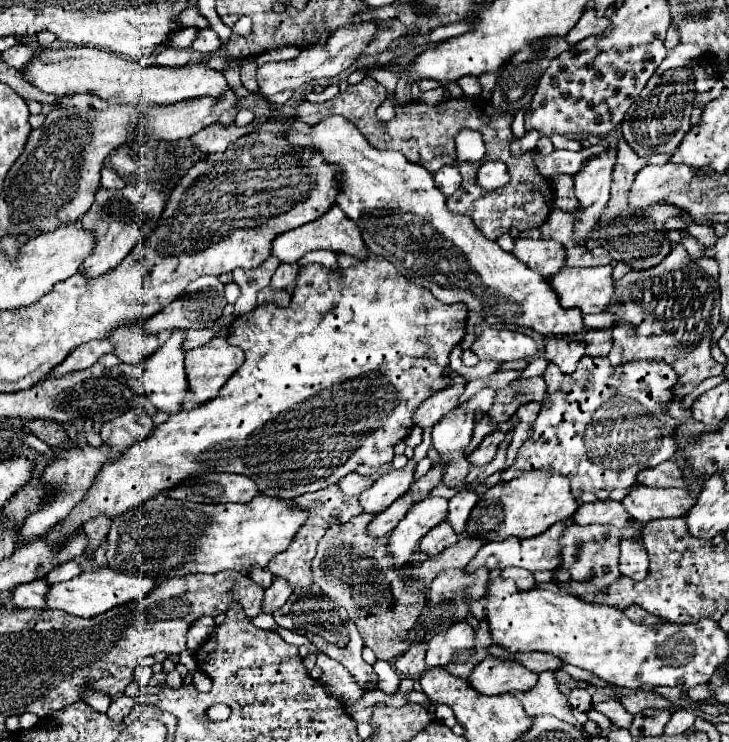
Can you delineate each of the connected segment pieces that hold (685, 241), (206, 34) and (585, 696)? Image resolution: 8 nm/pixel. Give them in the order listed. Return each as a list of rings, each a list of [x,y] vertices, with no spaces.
[[[682,237],[680,239],[680,245],[684,245],[686,249],[688,249],[688,253],[690,253],[690,257],[696,261],[696,259],[700,259],[700,257],[704,257],[704,251],[706,251],[706,247],[704,245],[700,245],[694,237]]]
[[[200,29],[200,37],[192,45],[194,51],[200,51],[202,55],[210,55],[220,49],[220,39],[214,33],[214,29]]]
[[[572,689],[572,691],[570,691],[570,705],[572,705],[576,711],[580,711],[580,713],[588,711],[588,709],[592,707],[590,693],[588,693],[586,689]]]

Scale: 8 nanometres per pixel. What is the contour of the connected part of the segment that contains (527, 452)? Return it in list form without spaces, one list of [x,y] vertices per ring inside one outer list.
[[[582,357],[578,369],[570,375],[558,371],[550,363],[544,371],[547,385],[547,399],[536,419],[534,437],[528,439],[518,453],[516,465],[502,473],[502,481],[510,481],[528,471],[562,471],[562,475],[572,479],[572,495],[578,499],[580,493],[596,493],[600,489],[628,489],[636,483],[636,475],[644,469],[656,467],[678,451],[676,427],[678,423],[668,415],[668,403],[674,399],[672,387],[678,383],[678,373],[662,361],[636,359],[632,363],[622,363],[612,367],[608,359]]]

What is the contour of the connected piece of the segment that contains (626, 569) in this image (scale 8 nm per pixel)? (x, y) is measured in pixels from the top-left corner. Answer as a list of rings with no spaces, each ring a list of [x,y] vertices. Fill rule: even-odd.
[[[622,539],[620,573],[634,581],[642,581],[648,575],[648,553],[642,539]]]

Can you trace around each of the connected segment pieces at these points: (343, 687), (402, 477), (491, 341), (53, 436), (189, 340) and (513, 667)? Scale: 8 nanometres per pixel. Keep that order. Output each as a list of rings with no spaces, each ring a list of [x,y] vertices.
[[[318,655],[316,661],[318,667],[322,667],[324,677],[320,679],[320,683],[336,697],[342,701],[356,701],[360,699],[366,691],[362,687],[358,687],[358,683],[354,683],[354,679],[348,675],[348,671],[334,659],[326,657],[326,655]]]
[[[410,459],[402,469],[394,469],[378,477],[376,483],[360,495],[360,505],[364,507],[364,511],[380,513],[386,507],[390,507],[394,499],[402,497],[410,489],[414,481],[414,473],[416,473],[416,461]]]
[[[484,329],[470,347],[478,359],[494,359],[494,361],[514,361],[530,357],[534,359],[538,353],[538,345],[532,337],[508,331],[508,329]]]
[[[34,419],[34,421],[26,421],[26,425],[28,425],[28,429],[30,429],[38,439],[42,439],[42,441],[44,441],[46,445],[50,445],[50,447],[60,449],[60,447],[70,445],[68,435],[66,435],[64,429],[62,429],[58,423],[54,423],[54,421]]]
[[[186,329],[186,343],[184,343],[184,349],[192,349],[196,347],[194,343],[208,343],[216,331],[214,329]]]
[[[488,655],[470,675],[470,683],[484,695],[502,695],[530,691],[538,683],[538,675],[522,663]]]

